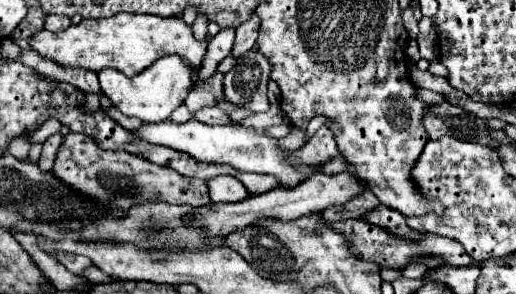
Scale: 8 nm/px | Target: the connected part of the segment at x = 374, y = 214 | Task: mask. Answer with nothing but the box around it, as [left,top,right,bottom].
[365,203,419,239]

